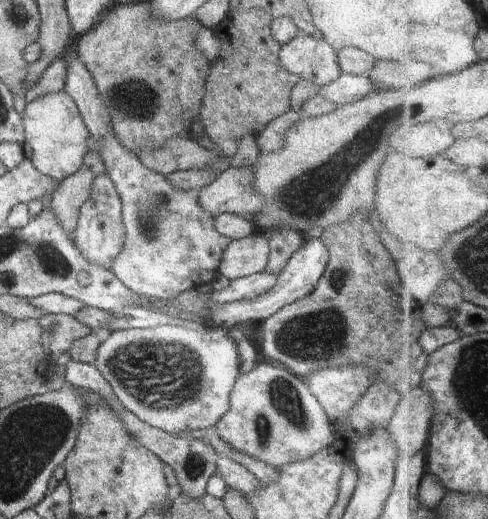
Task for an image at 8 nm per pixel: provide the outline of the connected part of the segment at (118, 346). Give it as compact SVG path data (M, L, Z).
M172 324L114 330L99 345L93 366L110 384L120 403L144 423L169 434L205 430L215 427L217 421L228 413L229 395L241 373L237 339L237 334L222 327L202 333L182 326L172 327Z

